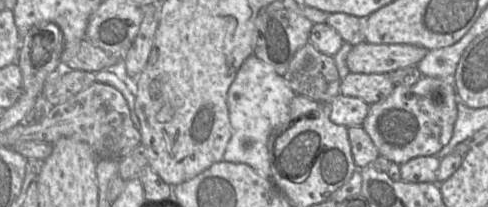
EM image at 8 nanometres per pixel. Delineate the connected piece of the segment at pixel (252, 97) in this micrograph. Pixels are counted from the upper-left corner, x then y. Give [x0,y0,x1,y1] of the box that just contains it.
[223,54,295,179]

